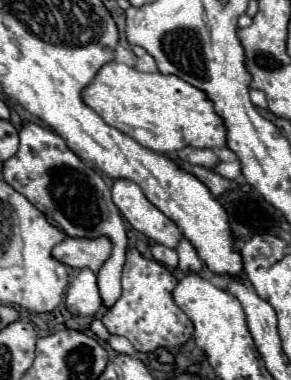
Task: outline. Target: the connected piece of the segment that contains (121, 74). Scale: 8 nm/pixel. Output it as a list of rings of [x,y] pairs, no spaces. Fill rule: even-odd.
[[[130,45],[124,49],[134,53],[136,63],[132,67],[106,63],[82,91],[82,101],[88,107],[92,107],[108,125],[156,153],[174,153],[188,145],[206,149],[226,145],[224,123],[200,89],[176,75],[158,73],[153,57],[142,47]]]

